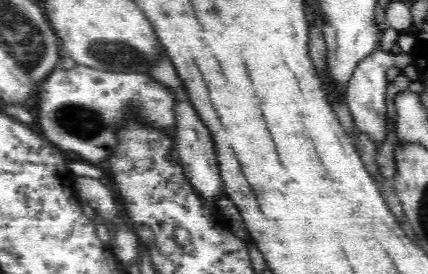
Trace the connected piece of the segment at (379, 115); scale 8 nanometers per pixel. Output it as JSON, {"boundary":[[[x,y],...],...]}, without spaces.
{"boundary":[[[380,49],[368,55],[355,68],[355,73],[352,75],[349,84],[347,84],[347,105],[351,116],[354,120],[354,125],[360,132],[366,134],[371,140],[377,144],[383,144],[387,136],[387,106],[386,106],[386,89],[387,89],[387,70],[393,67],[404,69],[406,66],[412,65],[412,57],[408,54],[391,54],[383,52]]]}

